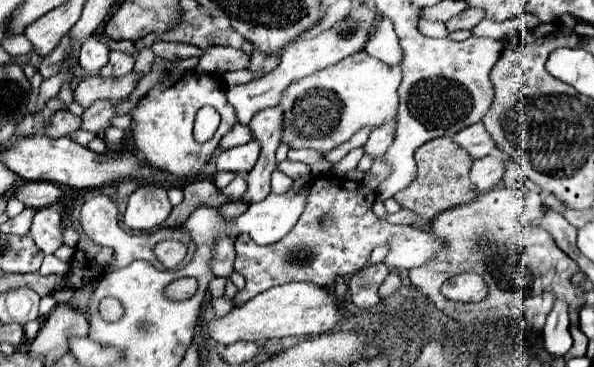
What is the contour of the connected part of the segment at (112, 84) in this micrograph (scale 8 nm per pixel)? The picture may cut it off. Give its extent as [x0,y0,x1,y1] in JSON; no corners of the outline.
[74,73,138,109]

